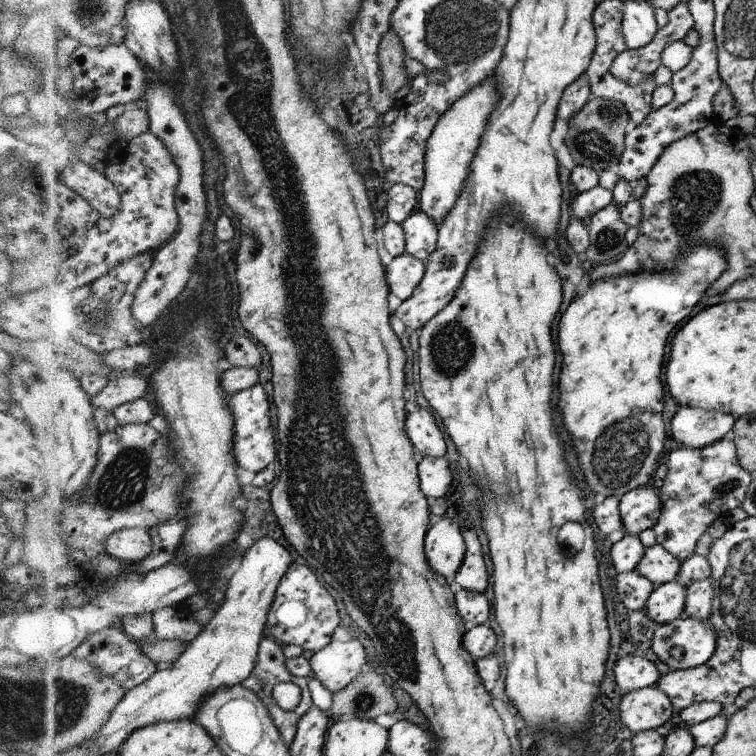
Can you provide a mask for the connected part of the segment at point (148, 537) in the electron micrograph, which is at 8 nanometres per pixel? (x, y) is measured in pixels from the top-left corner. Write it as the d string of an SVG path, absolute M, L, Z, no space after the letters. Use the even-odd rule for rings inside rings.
M144 527L122 529L108 540L108 550L115 557L134 566L146 560L154 549L154 537L149 529Z

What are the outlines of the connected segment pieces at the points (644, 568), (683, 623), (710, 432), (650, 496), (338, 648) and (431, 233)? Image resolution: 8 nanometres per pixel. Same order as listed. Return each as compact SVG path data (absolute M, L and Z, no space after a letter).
M656 543L645 548L644 556L635 570L640 576L648 578L655 588L677 578L681 562L668 552L661 544Z
M682 616L672 623L657 626L651 638L651 647L654 654L668 666L670 671L691 669L712 658L717 648L717 631L709 620L699 621Z
M681 405L670 424L677 448L703 449L731 436L736 418L718 411Z
M651 486L638 487L619 500L620 520L626 534L640 535L652 528L661 516L661 499Z
M360 639L345 643L332 641L327 647L316 651L309 663L315 677L332 694L348 687L366 667L366 649Z
M424 211L413 212L408 219L402 222L401 227L405 234L406 253L425 261L436 250L440 227Z

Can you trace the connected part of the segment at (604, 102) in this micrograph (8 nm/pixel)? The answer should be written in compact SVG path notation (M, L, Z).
M591 96L587 103L568 120L564 142L571 154L571 165L584 165L597 172L618 164L625 152L624 140L629 112L621 102Z

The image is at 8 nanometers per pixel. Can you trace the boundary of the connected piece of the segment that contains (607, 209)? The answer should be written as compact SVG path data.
M616 203L598 209L588 220L589 245L583 260L588 267L606 264L620 258L629 247L625 239L627 224L622 220Z

